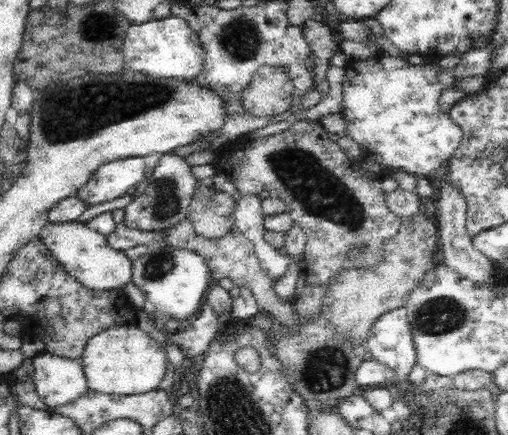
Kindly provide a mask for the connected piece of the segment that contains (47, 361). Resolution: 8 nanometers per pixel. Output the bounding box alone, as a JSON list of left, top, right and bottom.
[32,351,88,405]

